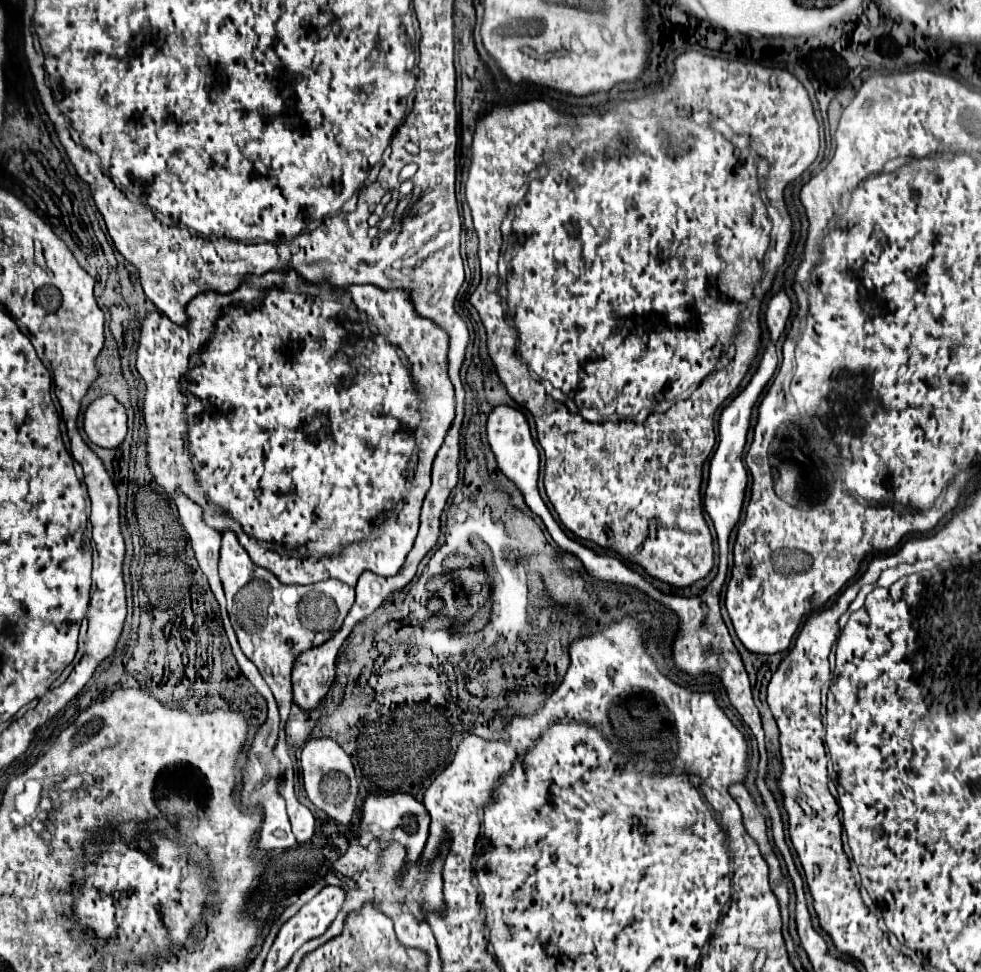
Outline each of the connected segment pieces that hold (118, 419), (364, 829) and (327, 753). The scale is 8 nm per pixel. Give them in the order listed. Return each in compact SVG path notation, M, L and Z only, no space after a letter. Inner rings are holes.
M113 394L97 398L85 410L83 428L93 444L101 448L117 448L127 436L125 406Z
M409 792L395 794L369 794L361 804L361 822L357 830L357 840L361 846L367 846L373 838L389 844L391 840L399 840L407 846L407 866L413 866L419 854L425 848L429 836L429 814L425 806Z
M331 738L309 740L301 752L301 772L303 772L303 784L309 800L319 810L325 810L331 818L339 820L341 824L351 824L355 814L357 780L355 780L351 758L343 752L343 748Z

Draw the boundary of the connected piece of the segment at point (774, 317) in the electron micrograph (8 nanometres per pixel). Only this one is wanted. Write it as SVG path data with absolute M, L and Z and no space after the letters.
M777 292L769 304L767 304L767 312L765 312L765 322L767 322L767 328L771 332L771 340L775 342L781 332L785 330L787 326L787 320L791 316L791 300L785 292Z

